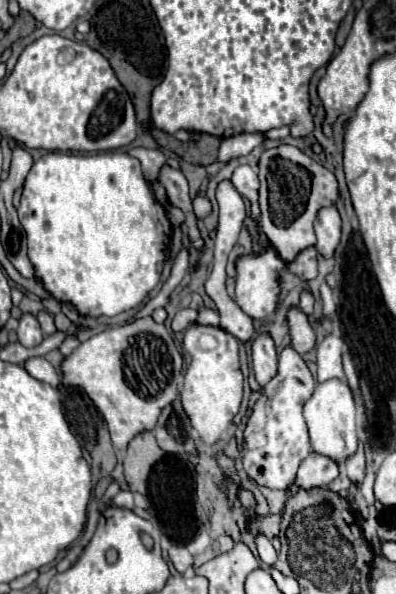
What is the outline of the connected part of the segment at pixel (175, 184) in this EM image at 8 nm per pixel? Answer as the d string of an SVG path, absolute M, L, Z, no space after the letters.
M164 164L160 168L160 178L162 186L166 188L168 200L172 206L178 206L182 212L190 212L192 214L192 200L190 200L190 192L188 192L188 182L184 178L184 174L180 170L170 168L168 164Z

